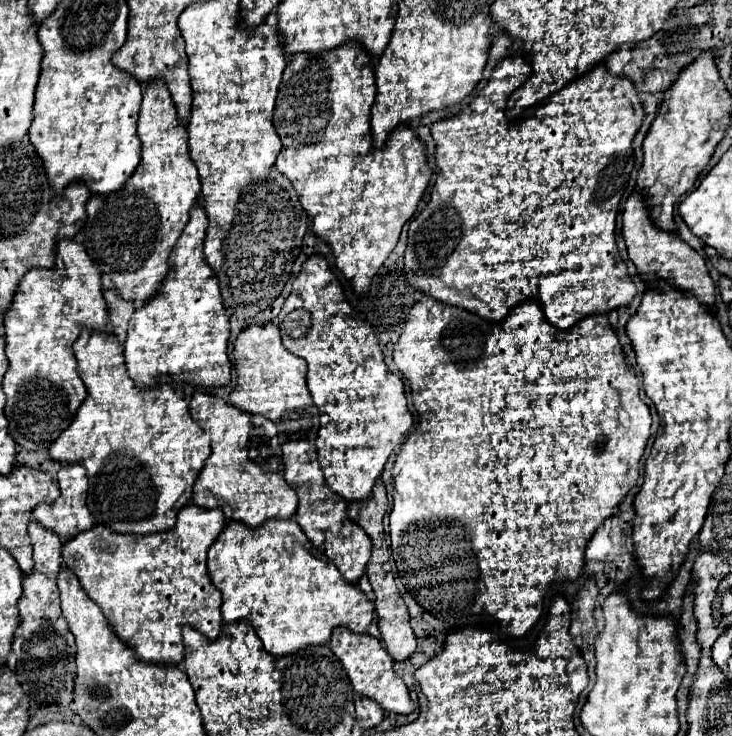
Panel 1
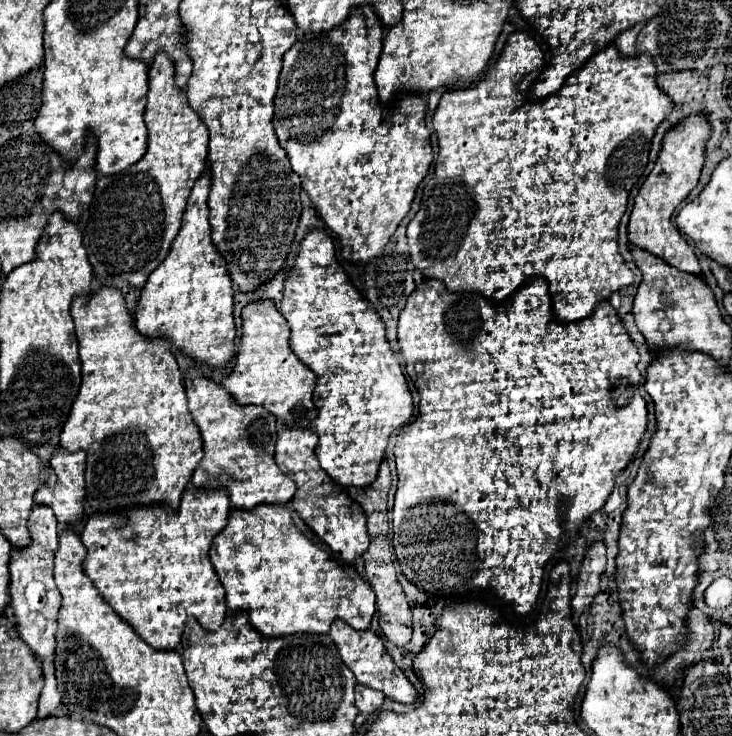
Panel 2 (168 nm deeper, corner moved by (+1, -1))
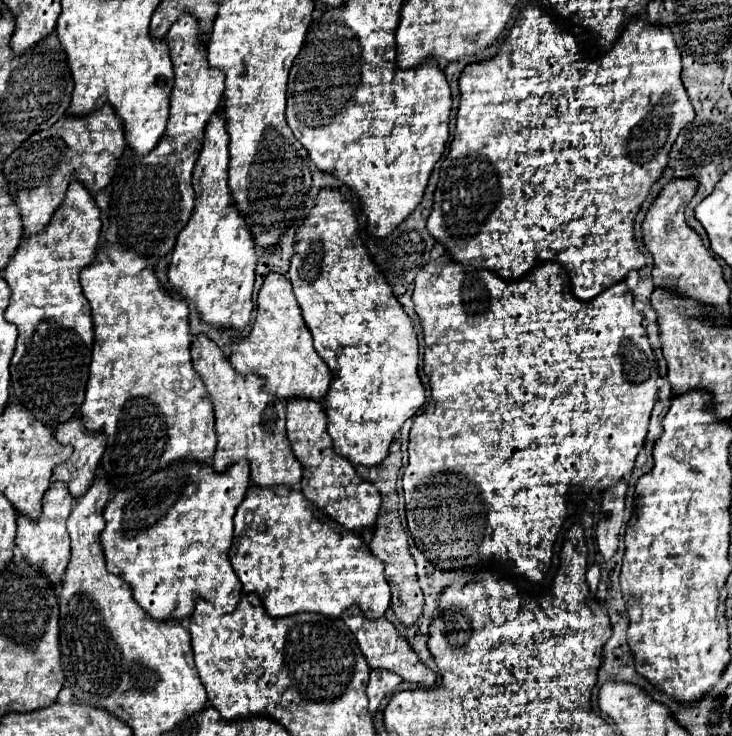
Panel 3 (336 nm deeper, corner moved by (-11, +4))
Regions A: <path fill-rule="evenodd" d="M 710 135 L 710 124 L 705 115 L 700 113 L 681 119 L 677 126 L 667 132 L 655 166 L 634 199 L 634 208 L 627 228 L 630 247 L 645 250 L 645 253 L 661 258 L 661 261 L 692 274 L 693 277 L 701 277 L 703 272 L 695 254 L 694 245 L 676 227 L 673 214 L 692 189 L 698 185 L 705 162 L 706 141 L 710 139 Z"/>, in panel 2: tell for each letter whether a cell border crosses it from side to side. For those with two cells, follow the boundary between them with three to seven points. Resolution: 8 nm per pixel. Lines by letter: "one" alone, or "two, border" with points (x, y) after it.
A: one

